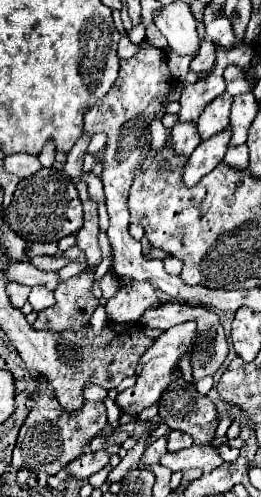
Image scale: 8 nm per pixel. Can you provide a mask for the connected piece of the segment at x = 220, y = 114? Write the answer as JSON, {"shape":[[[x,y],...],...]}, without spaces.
{"shape":[[[222,93],[202,111],[200,119],[196,121],[196,127],[202,139],[210,139],[212,135],[218,135],[230,127],[232,101],[234,97],[230,93]]]}

